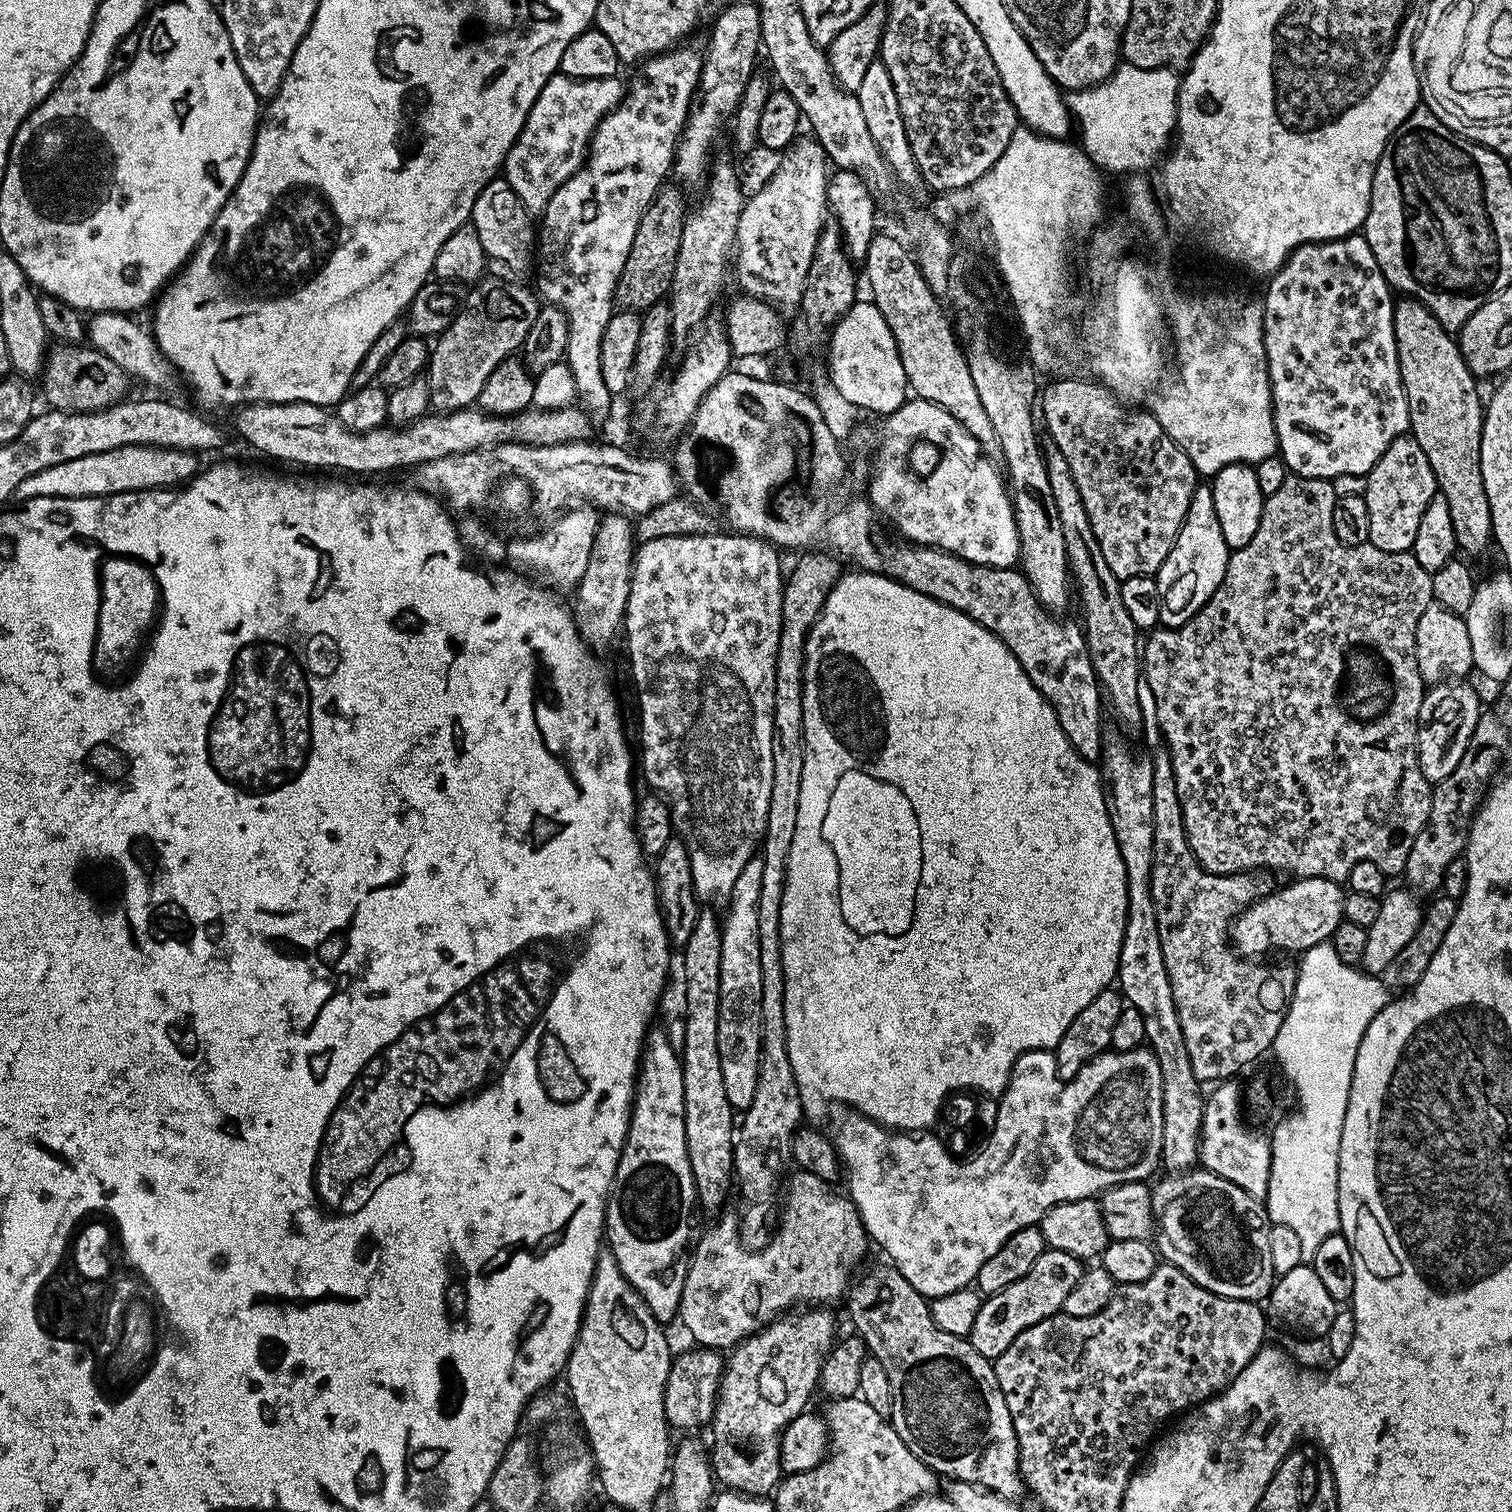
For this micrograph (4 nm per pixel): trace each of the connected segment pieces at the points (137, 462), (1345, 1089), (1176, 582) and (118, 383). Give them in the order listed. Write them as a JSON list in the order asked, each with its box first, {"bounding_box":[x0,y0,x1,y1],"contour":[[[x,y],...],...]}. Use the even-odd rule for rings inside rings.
[{"bounding_box":[15,446,201,502],"contour":[[[118,446],[118,450],[106,450],[106,454],[86,454],[86,458],[74,458],[59,466],[46,466],[39,474],[26,478],[16,487],[15,499],[23,502],[34,498],[82,498],[83,496],[113,496],[123,492],[144,492],[148,488],[179,489],[199,476],[201,457],[194,452],[177,448]]]},{"bounding_box":[1266,942,1390,1262],"contour":[[[1331,942],[1314,946],[1299,957],[1296,989],[1276,1035],[1274,1053],[1280,1059],[1285,1074],[1292,1079],[1292,1084],[1296,1087],[1296,1100],[1300,1105],[1289,1118],[1288,1124],[1280,1124],[1270,1132],[1272,1169],[1266,1207],[1273,1225],[1288,1226],[1298,1234],[1304,1262],[1312,1261],[1318,1246],[1322,1246],[1322,1241],[1327,1236],[1335,1236],[1340,1232],[1338,1158],[1354,1062],[1358,1058],[1358,1046],[1370,1022],[1374,1022],[1376,1015],[1389,1003],[1390,990],[1384,985],[1383,979],[1379,975],[1369,974],[1359,967],[1342,962],[1342,958],[1338,958],[1338,950],[1334,950]]]},{"bounding_box":[1156,487,1229,630],"contour":[[[1197,487],[1190,502],[1190,510],[1186,510],[1184,525],[1156,576],[1156,585],[1161,591],[1160,624],[1163,627],[1178,630],[1183,624],[1190,622],[1190,618],[1194,618],[1194,614],[1198,614],[1202,606],[1206,606],[1214,590],[1218,590],[1224,580],[1229,555],[1226,538],[1222,538],[1222,526],[1218,526],[1218,514],[1214,514],[1211,487]]]},{"bounding_box":[43,343,130,412],"contour":[[[57,343],[49,347],[44,357],[43,380],[44,396],[48,399],[47,407],[57,412],[97,412],[119,404],[129,395],[130,377],[122,370],[122,366],[118,366],[118,362],[110,362],[110,358],[106,358],[106,354],[102,354],[98,349],[84,344]]]}]

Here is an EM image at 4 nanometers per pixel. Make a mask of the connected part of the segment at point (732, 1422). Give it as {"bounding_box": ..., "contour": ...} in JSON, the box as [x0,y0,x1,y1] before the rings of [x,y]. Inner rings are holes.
{"bounding_box":[710,1306,836,1497],"contour":[[[812,1306],[807,1310],[792,1310],[787,1314],[746,1337],[727,1357],[724,1372],[720,1375],[720,1390],[712,1410],[710,1429],[710,1459],[717,1481],[725,1489],[747,1496],[767,1497],[782,1479],[780,1463],[780,1437],[784,1427],[809,1407],[808,1399],[818,1388],[820,1365],[828,1355],[836,1332],[836,1320],[824,1306]]]}

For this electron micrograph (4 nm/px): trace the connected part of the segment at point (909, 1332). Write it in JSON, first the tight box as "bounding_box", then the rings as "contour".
{"bounding_box":[846,1264,1026,1500],"contour":[[[884,1264],[874,1265],[869,1272],[861,1271],[855,1277],[854,1283],[849,1287],[846,1293],[846,1301],[848,1300],[848,1312],[852,1315],[852,1324],[857,1328],[853,1329],[862,1337],[865,1349],[871,1355],[876,1356],[878,1362],[882,1362],[882,1366],[886,1366],[886,1374],[890,1374],[890,1390],[894,1390],[894,1406],[890,1417],[892,1429],[898,1434],[898,1438],[902,1438],[902,1442],[906,1442],[906,1446],[910,1446],[912,1453],[924,1465],[931,1468],[933,1472],[941,1477],[948,1476],[947,1478],[952,1480],[978,1484],[981,1488],[999,1496],[1005,1496],[1008,1500],[1020,1498],[1020,1495],[1025,1495],[1026,1492],[1024,1476],[1020,1473],[1020,1447],[1014,1430],[1014,1422],[1010,1418],[1010,1406],[1006,1406],[1006,1398],[998,1386],[998,1378],[996,1377],[993,1361],[986,1359],[982,1354],[978,1354],[978,1350],[974,1350],[971,1339],[955,1336],[954,1334],[946,1334],[946,1330],[938,1327],[934,1322],[932,1310],[926,1297],[918,1294],[918,1290],[914,1290],[914,1286],[910,1286],[910,1282],[906,1282],[906,1278],[895,1266]]]}

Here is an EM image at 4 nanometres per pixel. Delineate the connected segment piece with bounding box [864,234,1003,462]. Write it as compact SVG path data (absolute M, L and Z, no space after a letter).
M873 235L866 244L868 257L865 258L864 264L868 267L868 288L872 291L870 300L882 312L887 325L893 331L902 367L908 379L908 387L919 399L937 404L942 410L946 410L946 414L954 417L978 442L978 446L989 460L1003 461L1002 446L998 446L998 434L994 431L994 426L982 407L982 401L978 399L978 389L974 386L974 378L970 378L970 366L964 357L961 341L958 339L957 333L956 336L952 333L948 316L944 313L943 306L940 305L941 299L930 290L926 278L922 278L920 267L916 265L915 255L910 251L909 245L905 244L900 240L895 240L892 236Z

